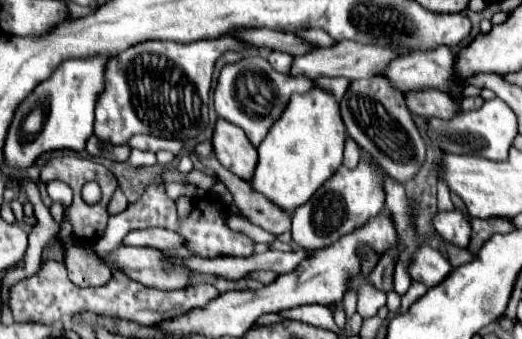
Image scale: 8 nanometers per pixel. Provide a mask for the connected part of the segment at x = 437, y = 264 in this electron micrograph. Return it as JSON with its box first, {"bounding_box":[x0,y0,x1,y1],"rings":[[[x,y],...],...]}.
{"bounding_box":[408,246,452,288],"rings":[[[420,246],[410,264],[408,264],[408,274],[414,282],[422,282],[428,288],[436,286],[438,282],[442,282],[448,274],[450,274],[452,266],[448,264],[448,260],[442,256],[440,250],[426,246]]]}

